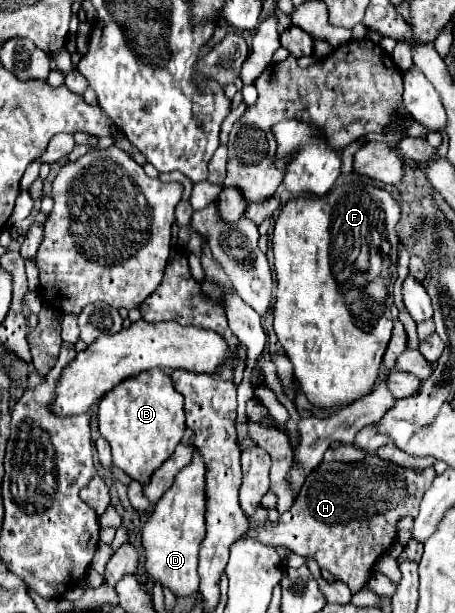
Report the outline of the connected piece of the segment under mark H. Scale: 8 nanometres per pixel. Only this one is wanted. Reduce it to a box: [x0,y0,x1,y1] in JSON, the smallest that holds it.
[248,455,434,593]

